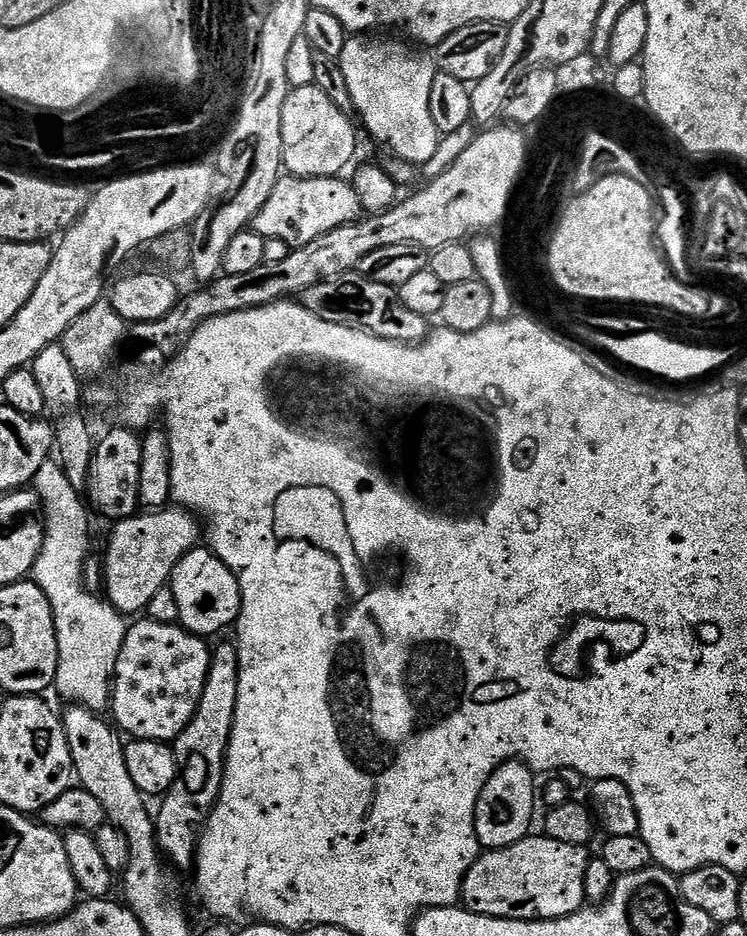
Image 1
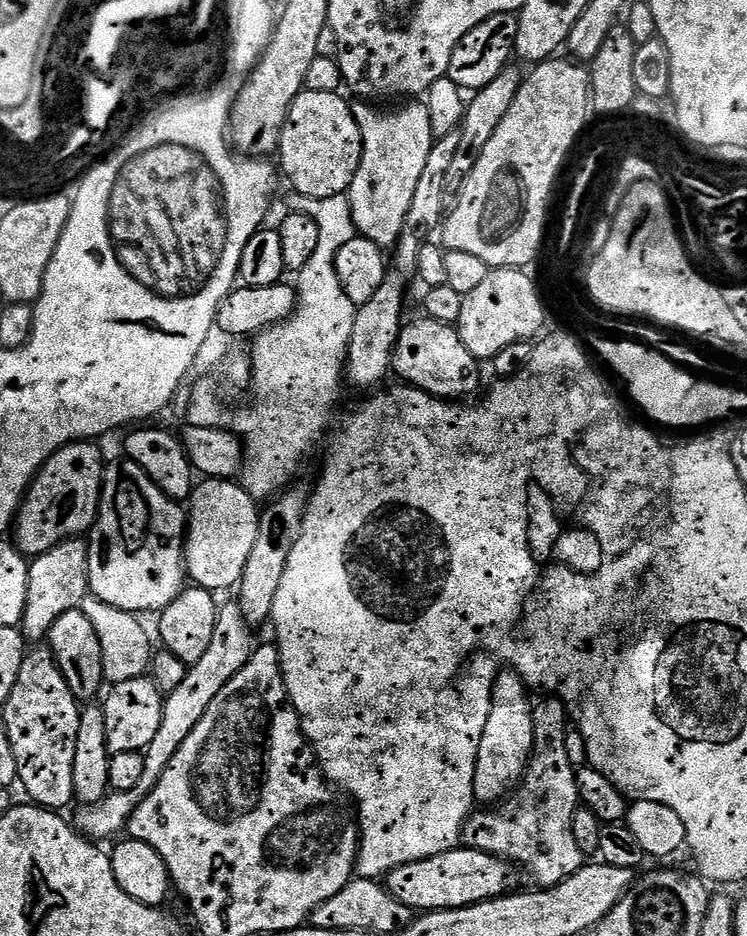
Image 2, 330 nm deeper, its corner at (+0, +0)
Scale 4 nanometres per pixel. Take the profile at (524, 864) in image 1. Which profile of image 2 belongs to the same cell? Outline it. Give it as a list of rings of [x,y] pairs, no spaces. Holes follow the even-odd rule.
[[[461,846],[446,854],[395,868],[386,877],[386,887],[391,896],[402,902],[402,906],[421,913],[437,912],[447,908],[465,908],[478,902],[507,896],[521,887],[519,875],[521,873],[517,865],[501,856]]]

